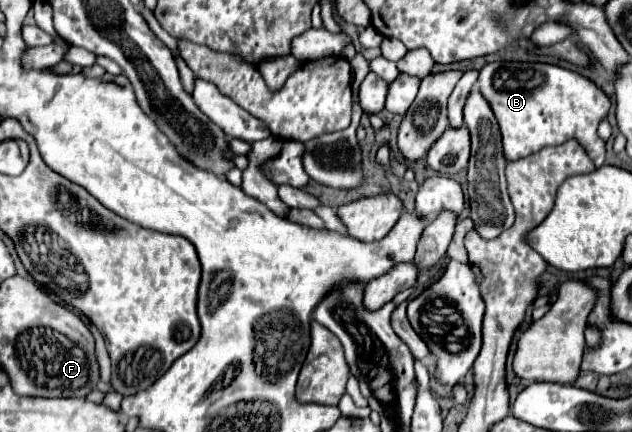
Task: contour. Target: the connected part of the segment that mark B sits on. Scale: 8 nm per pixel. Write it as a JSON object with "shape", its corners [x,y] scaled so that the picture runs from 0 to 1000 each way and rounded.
{"shape":[[[783,141],[761,160],[758,211],[777,243],[793,294],[802,373],[818,373],[866,336],[913,322],[945,387],[957,377],[957,326],[948,322],[945,289],[960,266],[967,234],[919,169],[872,146]]]}

